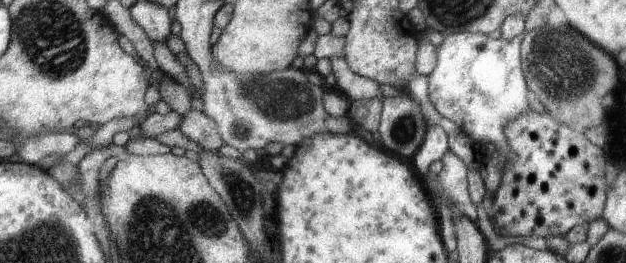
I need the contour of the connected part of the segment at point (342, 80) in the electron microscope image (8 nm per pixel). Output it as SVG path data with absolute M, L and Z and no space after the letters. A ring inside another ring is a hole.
M343 52L340 53L340 57L332 57L329 60L337 86L352 102L360 99L380 99L380 101L386 99L376 80L358 75L350 69Z

